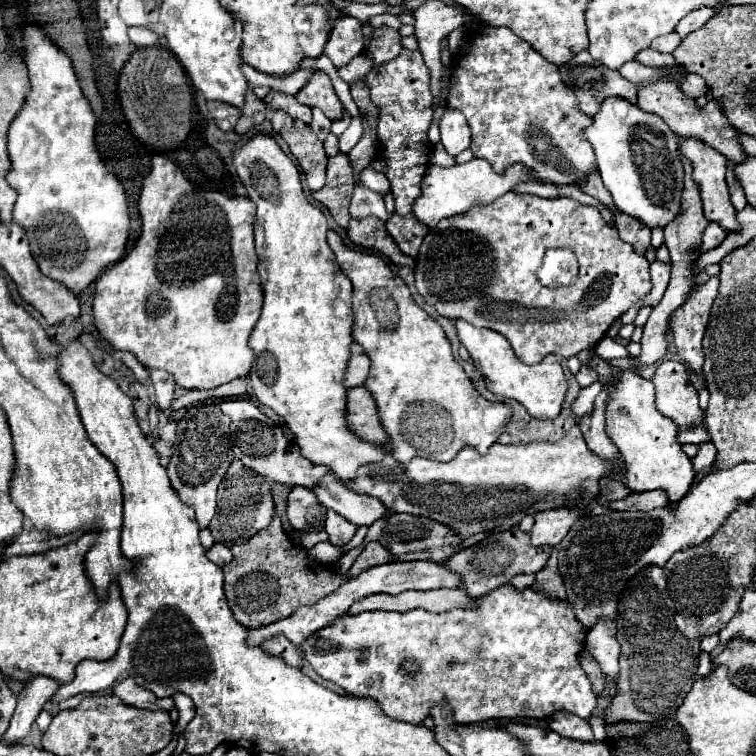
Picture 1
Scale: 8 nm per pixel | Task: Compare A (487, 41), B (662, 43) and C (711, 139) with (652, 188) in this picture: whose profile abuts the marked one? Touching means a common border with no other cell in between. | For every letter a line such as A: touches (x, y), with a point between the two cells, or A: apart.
A: touches (591, 144)
B: apart
C: touches (661, 120)

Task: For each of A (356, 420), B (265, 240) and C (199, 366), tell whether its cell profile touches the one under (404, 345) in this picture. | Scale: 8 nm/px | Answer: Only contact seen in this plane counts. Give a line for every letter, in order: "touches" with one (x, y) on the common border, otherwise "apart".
A: touches (378, 412)
B: touches (339, 266)
C: apart

